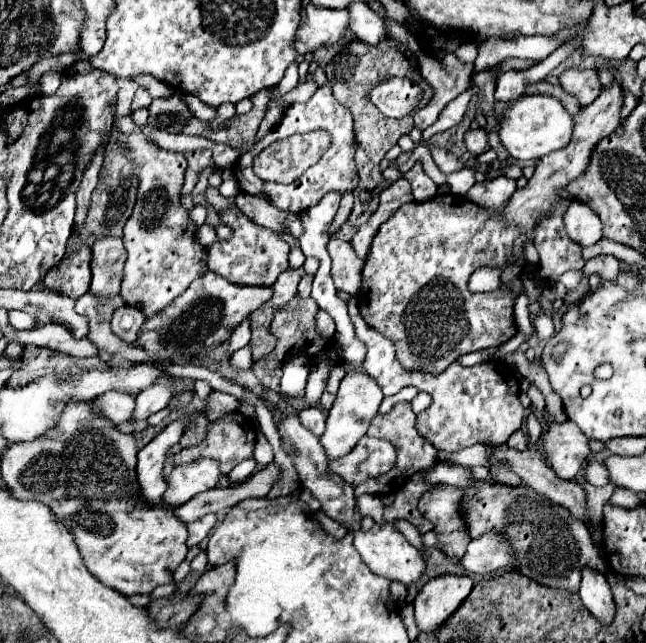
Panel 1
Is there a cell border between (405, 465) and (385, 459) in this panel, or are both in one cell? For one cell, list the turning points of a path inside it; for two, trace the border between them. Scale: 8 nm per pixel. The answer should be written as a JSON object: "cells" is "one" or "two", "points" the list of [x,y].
{"cells":"two","points":[[354,489],[368,479],[376,479],[380,475],[387,474],[396,464],[397,453],[394,445],[385,439],[370,437],[367,434]]}

